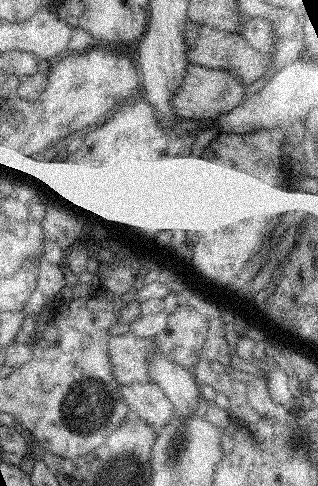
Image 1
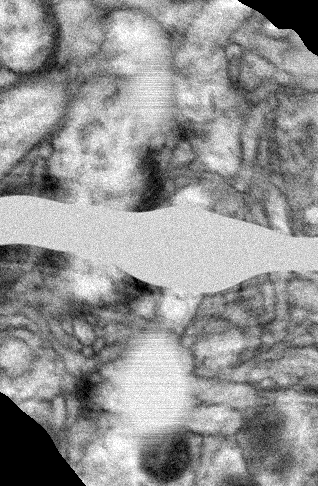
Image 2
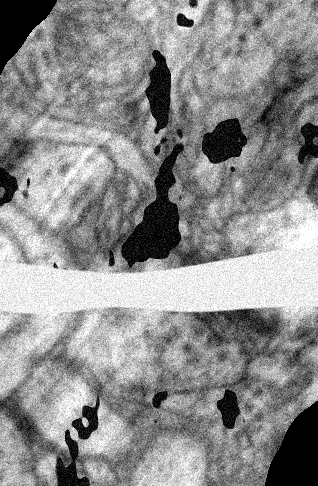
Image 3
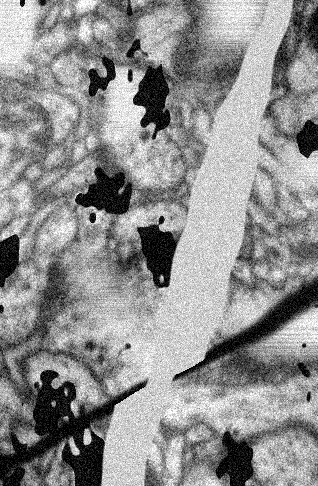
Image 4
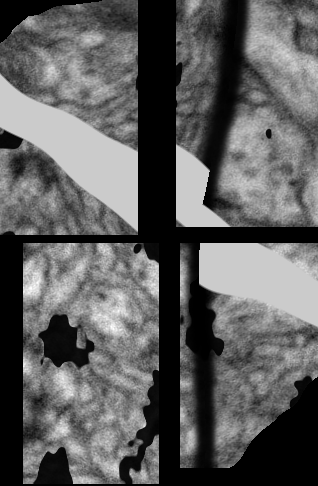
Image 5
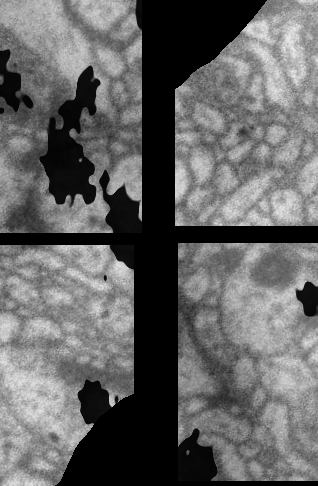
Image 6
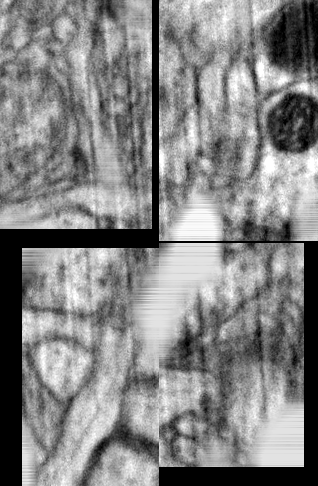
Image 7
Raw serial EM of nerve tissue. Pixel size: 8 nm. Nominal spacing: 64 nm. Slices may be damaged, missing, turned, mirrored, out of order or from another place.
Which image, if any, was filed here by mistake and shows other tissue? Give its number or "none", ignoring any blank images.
none

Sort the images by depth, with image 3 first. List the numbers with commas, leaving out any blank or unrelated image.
3, 7, 1, 2, 5, 4, 6

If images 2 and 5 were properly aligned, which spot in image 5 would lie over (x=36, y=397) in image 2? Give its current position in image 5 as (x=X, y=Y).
(x=57, y=76)

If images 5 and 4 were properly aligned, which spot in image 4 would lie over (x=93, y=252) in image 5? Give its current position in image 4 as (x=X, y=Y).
(x=263, y=205)

